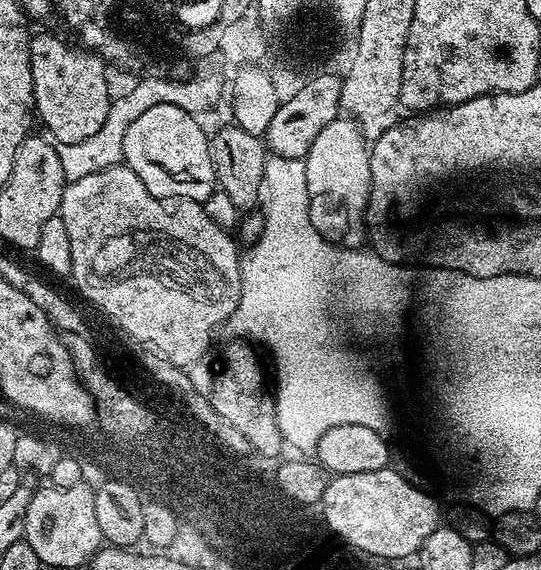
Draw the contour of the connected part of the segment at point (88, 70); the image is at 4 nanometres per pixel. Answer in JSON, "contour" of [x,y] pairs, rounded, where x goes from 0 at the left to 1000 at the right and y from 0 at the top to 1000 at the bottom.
{"contour":[[[111,63],[85,70],[85,84],[92,88],[85,98],[96,102],[85,102],[85,112],[74,112],[74,130],[59,130],[63,193],[104,249],[140,253],[174,237],[196,214],[203,163],[200,137],[192,132],[196,111],[161,86],[131,88],[116,70]]]}

